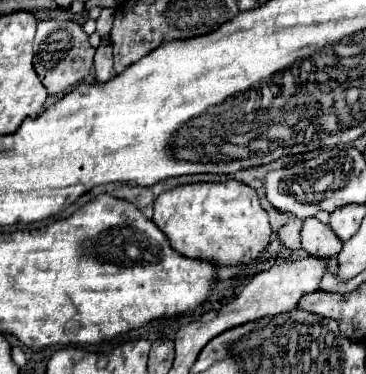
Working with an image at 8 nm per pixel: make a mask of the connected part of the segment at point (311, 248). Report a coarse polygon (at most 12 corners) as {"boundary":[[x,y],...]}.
{"boundary":[[306,218],[300,244],[310,256],[332,258],[342,250],[328,224]]}

